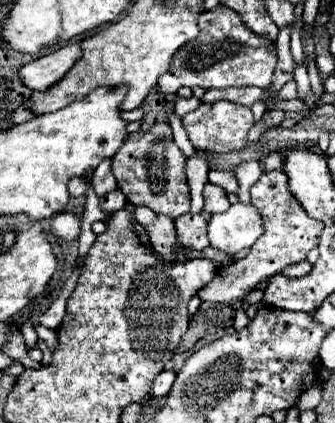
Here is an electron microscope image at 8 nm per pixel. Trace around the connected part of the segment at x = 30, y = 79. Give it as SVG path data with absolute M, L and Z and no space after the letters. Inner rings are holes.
M69 42L57 52L51 52L21 66L19 68L21 84L27 84L27 88L31 90L47 90L49 86L59 82L79 58L81 58L79 42Z

